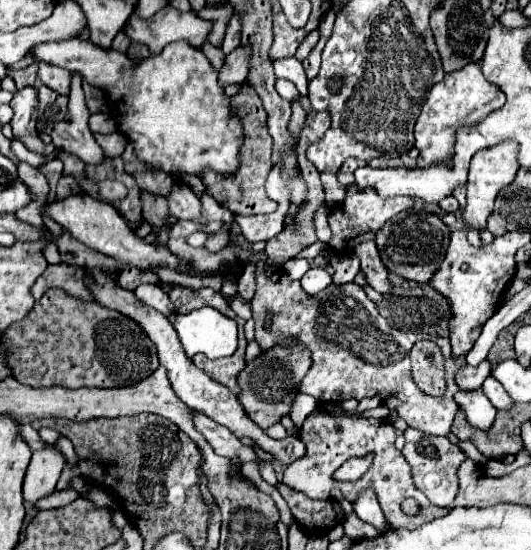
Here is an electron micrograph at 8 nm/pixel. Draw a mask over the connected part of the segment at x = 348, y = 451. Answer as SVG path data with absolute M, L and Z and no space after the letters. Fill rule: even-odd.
M318 405L318 409L312 411L308 415L308 419L304 421L298 437L306 445L306 455L286 467L284 481L292 489L298 489L298 491L306 493L308 497L322 499L322 497L330 497L332 489L340 489L344 493L344 497L350 503L354 503L354 499L358 497L358 493L362 489L372 489L372 491L376 491L378 503L380 503L386 519L390 521L390 525L394 529L398 529L398 527L418 529L420 525L430 523L430 521L434 521L450 511L448 507L438 507L438 505L430 503L428 497L420 489L414 487L412 477L410 477L410 465L404 459L402 451L398 451L394 447L396 431L388 421L376 418L334 418L326 413L326 409L322 405ZM366 453L374 453L374 463L372 463L370 471L360 481L350 483L350 481L336 481L334 479L334 473L340 469L340 465L346 459L356 457L356 455L366 455ZM406 497L414 497L422 505L422 513L418 517L406 517L400 511L400 503Z

